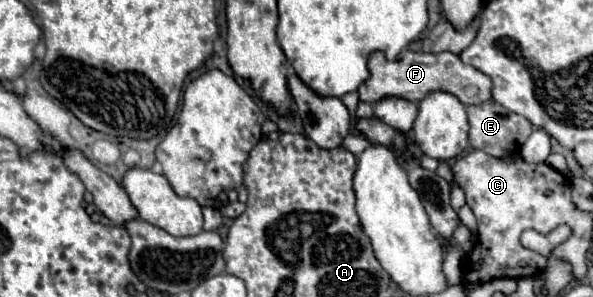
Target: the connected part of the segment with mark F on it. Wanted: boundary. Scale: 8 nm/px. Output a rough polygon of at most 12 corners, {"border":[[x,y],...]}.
{"border":[[374,53],[360,99],[492,101],[492,79],[454,53]]}

